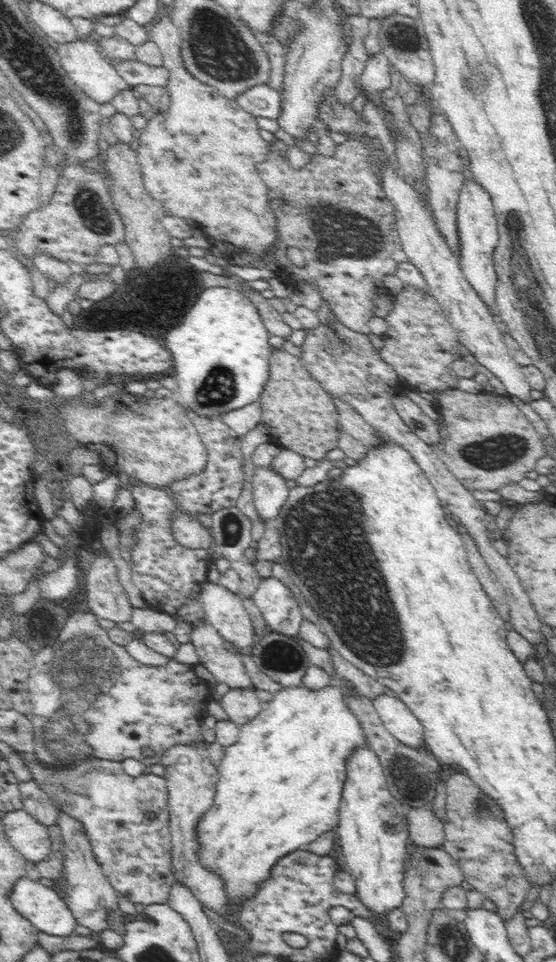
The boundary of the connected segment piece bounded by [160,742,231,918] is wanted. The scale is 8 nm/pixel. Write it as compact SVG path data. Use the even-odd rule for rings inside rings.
M203 742L190 745L177 745L162 754L160 764L164 766L168 795L169 831L171 834L172 870L175 881L190 887L194 896L202 906L214 910L218 916L226 916L231 912L228 906L228 895L224 889L224 881L218 873L210 871L198 861L200 843L196 837L198 822L214 804L216 784L218 784L217 768L210 763L207 745Z

